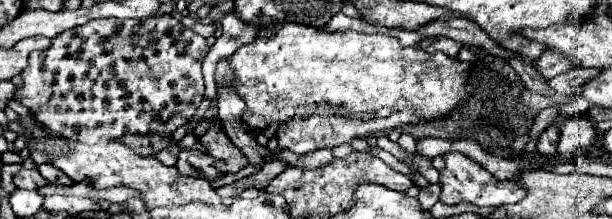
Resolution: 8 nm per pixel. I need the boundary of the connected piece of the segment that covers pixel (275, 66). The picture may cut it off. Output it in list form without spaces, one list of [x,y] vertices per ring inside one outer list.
[[[279,24],[275,30],[273,30],[273,36],[257,36],[251,44],[245,44],[243,48],[239,48],[233,58],[227,58],[231,70],[233,70],[233,80],[231,80],[231,88],[245,100],[247,104],[247,110],[243,112],[241,120],[247,124],[249,130],[255,130],[255,132],[261,132],[265,130],[271,122],[283,122],[283,120],[289,120],[293,116],[293,108],[299,106],[299,104],[307,104],[311,110],[321,104],[321,102],[327,102],[327,104],[333,104],[333,106],[349,106],[353,108],[355,114],[359,112],[377,112],[381,108],[391,108],[393,112],[395,110],[403,110],[407,106],[413,106],[417,108],[417,112],[421,116],[425,116],[427,120],[433,120],[433,118],[441,118],[445,116],[449,110],[453,110],[461,100],[469,98],[469,82],[467,78],[469,76],[463,76],[463,72],[469,72],[469,62],[461,62],[457,58],[449,58],[445,56],[443,52],[435,52],[435,54],[427,54],[423,48],[419,46],[409,46],[409,48],[403,48],[399,44],[397,38],[393,36],[385,36],[385,34],[357,34],[357,32],[339,32],[339,34],[331,34],[331,32],[319,32],[315,28],[307,28],[303,24]]]

